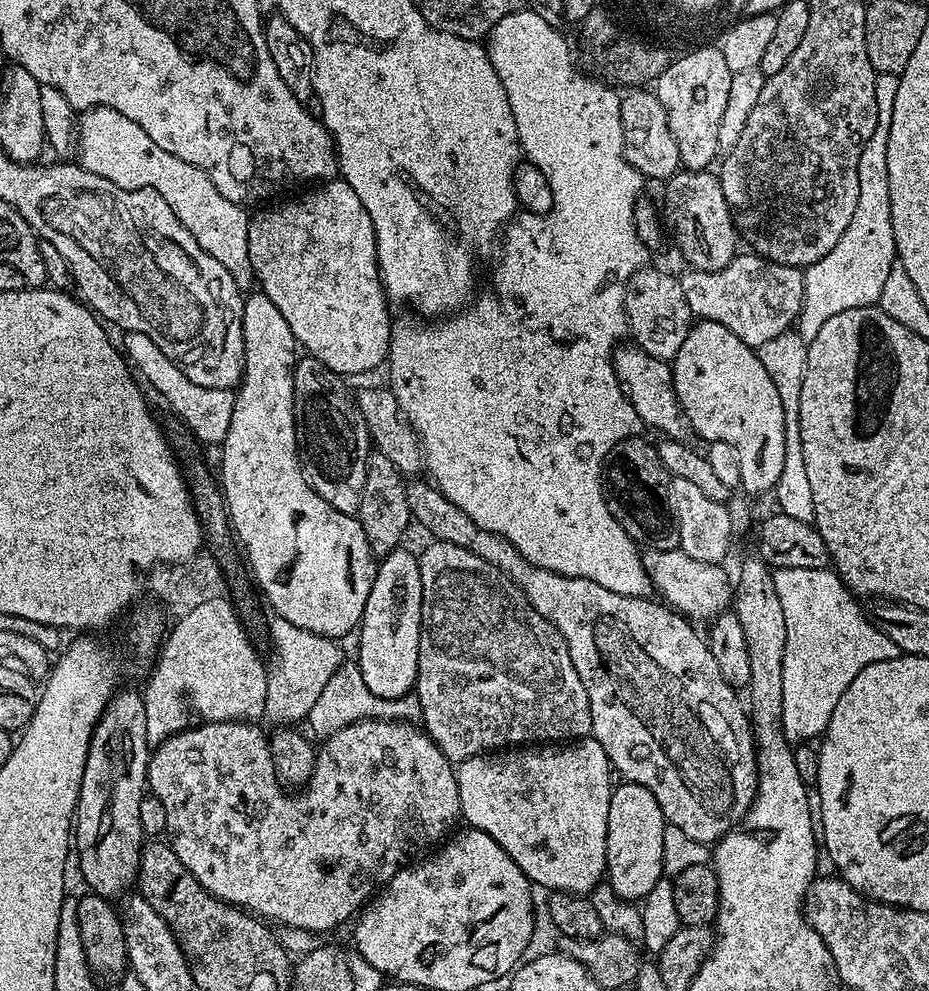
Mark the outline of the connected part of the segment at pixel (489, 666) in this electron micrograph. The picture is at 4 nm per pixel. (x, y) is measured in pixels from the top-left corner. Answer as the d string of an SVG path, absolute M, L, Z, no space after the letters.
M432 540L419 553L420 573L422 574L422 622L420 623L420 653L418 654L418 674L414 696L420 699L420 712L424 715L423 731L440 747L447 760L459 762L469 760L472 756L482 756L486 752L508 750L513 746L544 746L549 742L571 742L587 737L592 730L590 706L586 698L586 690L578 678L578 670L574 670L574 662L570 662L567 647L547 648L534 633L528 629L528 624L520 620L510 597L504 593L500 585L502 576L493 569L491 564L478 558L473 552L467 552L462 546L454 546L450 542Z

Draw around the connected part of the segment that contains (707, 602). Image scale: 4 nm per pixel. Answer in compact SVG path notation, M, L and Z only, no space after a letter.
M668 548L661 552L648 550L643 553L642 559L653 589L664 595L663 603L689 621L712 622L721 614L729 611L733 603L734 584L730 578L728 581L728 572L724 566L710 562L698 562L698 558L690 558L685 552L676 548Z

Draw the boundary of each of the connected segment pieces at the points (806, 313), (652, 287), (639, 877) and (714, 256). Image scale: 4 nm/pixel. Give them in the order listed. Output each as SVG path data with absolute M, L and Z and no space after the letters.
M877 174L861 179L858 206L854 210L854 218L850 226L838 238L834 250L826 254L816 264L803 269L804 304L800 308L798 331L803 340L810 341L822 330L826 318L834 318L834 314L842 314L842 310L854 310L875 305L882 294L882 285L890 275L893 264L897 263L896 243L894 242L894 226L890 218L890 186L883 175Z
M645 266L628 280L624 290L624 313L628 315L630 336L646 354L659 360L673 361L684 347L688 329L694 323L686 294L682 294L679 279L668 272L659 272L653 266Z
M620 782L612 789L610 818L606 826L606 883L621 899L643 901L650 890L665 875L663 860L663 832L665 818L662 808L650 790L627 782Z
M683 169L665 181L663 188L662 220L688 266L698 272L717 272L728 266L738 252L738 233L719 177L710 170Z

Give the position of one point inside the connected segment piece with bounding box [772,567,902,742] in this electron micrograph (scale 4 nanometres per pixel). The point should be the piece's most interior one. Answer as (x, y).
(829, 640)

